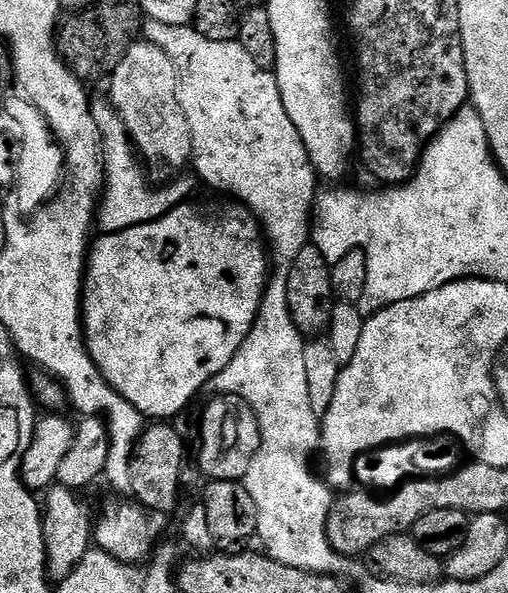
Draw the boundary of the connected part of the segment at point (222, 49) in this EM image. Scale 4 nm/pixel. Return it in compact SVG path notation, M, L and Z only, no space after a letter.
M145 18L142 35L162 53L170 57L176 66L180 104L190 121L192 138L192 159L200 179L216 191L225 191L228 197L245 206L260 222L267 246L270 248L271 271L268 285L258 309L258 317L234 361L212 378L211 390L225 395L236 395L249 403L256 415L260 430L260 448L242 480L244 488L254 497L256 506L256 535L264 542L263 550L272 559L294 569L313 571L319 575L343 576L343 571L352 567L351 558L339 555L330 545L326 529L328 514L334 502L334 495L328 492L329 484L316 479L308 458L316 438L322 435L322 421L310 409L310 392L306 386L306 364L304 356L305 336L294 325L290 317L288 300L288 278L294 265L294 257L309 246L310 232L314 222L314 204L318 194L318 176L312 168L302 137L294 129L294 121L282 105L282 93L278 89L275 74L269 68L260 67L240 42L206 41L195 27L175 27L162 21Z

